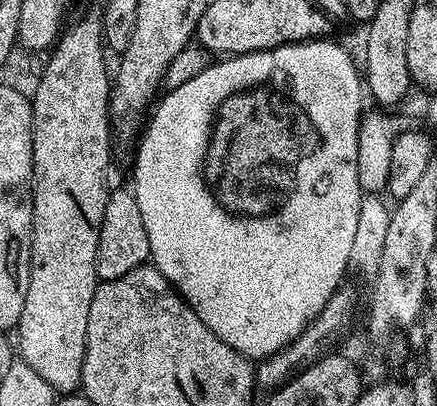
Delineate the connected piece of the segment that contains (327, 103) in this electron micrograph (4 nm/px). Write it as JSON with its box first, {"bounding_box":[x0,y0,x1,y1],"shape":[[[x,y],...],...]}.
{"bounding_box":[131,37,363,360],"shape":[[[328,37],[311,38],[307,42],[288,42],[270,50],[225,56],[214,61],[207,68],[203,68],[203,72],[199,72],[199,76],[194,76],[192,80],[187,80],[187,84],[179,84],[179,88],[162,93],[159,98],[161,103],[154,108],[153,115],[149,118],[149,127],[146,128],[145,135],[142,136],[141,143],[137,146],[137,159],[133,162],[131,189],[139,204],[139,212],[143,212],[143,228],[147,228],[152,265],[156,266],[159,272],[163,272],[163,276],[176,288],[183,301],[195,312],[195,316],[199,316],[199,320],[203,320],[207,324],[207,328],[211,328],[211,332],[215,332],[215,336],[219,336],[219,340],[223,340],[223,344],[235,348],[235,352],[239,352],[250,360],[270,358],[272,354],[279,352],[287,344],[291,344],[291,340],[298,338],[313,323],[315,316],[319,316],[319,312],[325,307],[327,300],[331,300],[337,287],[342,285],[344,278],[341,277],[344,276],[345,270],[350,269],[351,244],[354,243],[355,228],[358,227],[360,200],[363,195],[359,184],[359,164],[356,163],[359,155],[360,122],[363,115],[363,107],[361,108],[363,74],[362,71],[361,74],[357,71],[352,56],[339,43],[329,41]]]}

